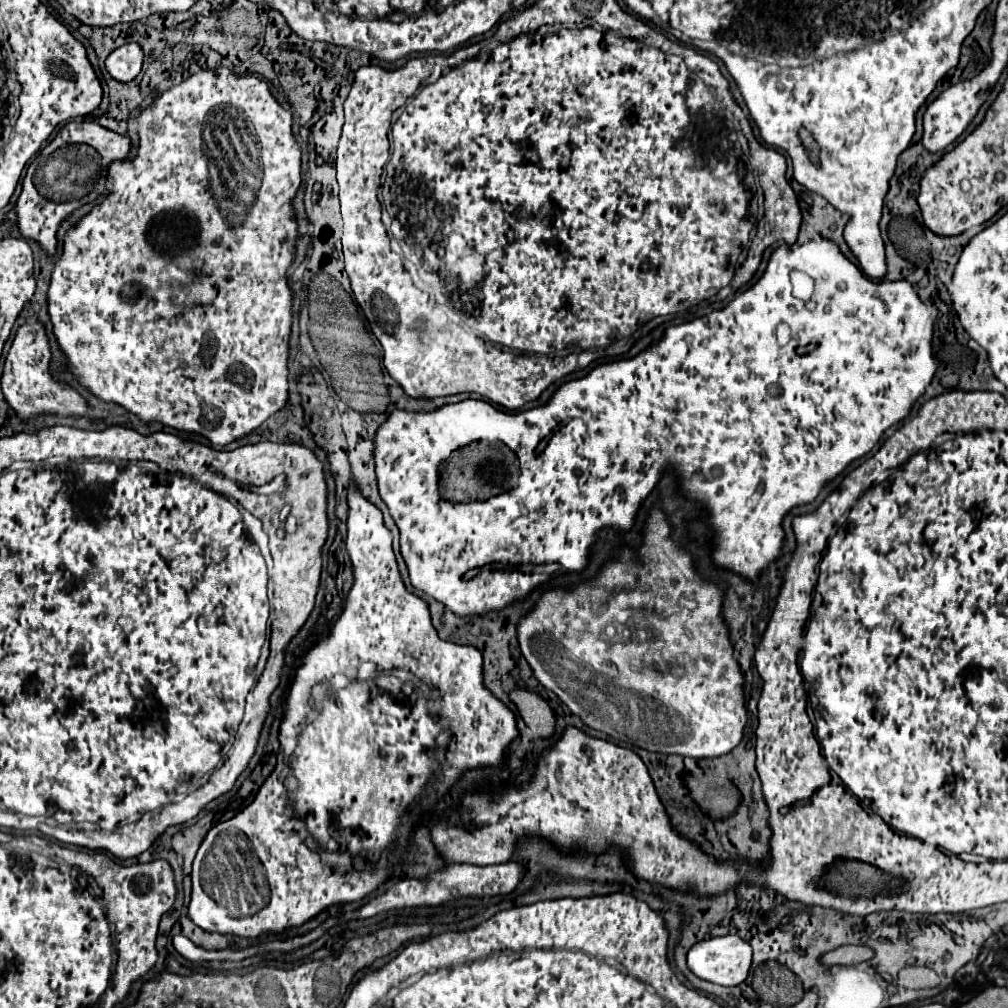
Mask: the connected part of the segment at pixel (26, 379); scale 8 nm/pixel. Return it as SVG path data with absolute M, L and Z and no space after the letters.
M25 323L17 329L9 355L5 359L3 375L1 375L1 391L7 403L17 411L19 417L35 417L39 413L53 413L59 417L83 417L89 407L85 399L69 385L53 381L49 375L49 341L45 335L45 327L41 323Z

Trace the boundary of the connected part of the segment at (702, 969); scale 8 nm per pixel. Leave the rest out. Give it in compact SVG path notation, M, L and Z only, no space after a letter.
M725 935L695 943L687 955L689 969L723 987L741 985L751 969L751 945L739 935Z

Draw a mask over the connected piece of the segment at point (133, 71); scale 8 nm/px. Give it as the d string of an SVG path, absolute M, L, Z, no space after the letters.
M129 43L123 45L119 49L115 49L107 59L105 59L105 69L107 73L121 83L129 83L133 81L143 65L143 51L137 43Z

